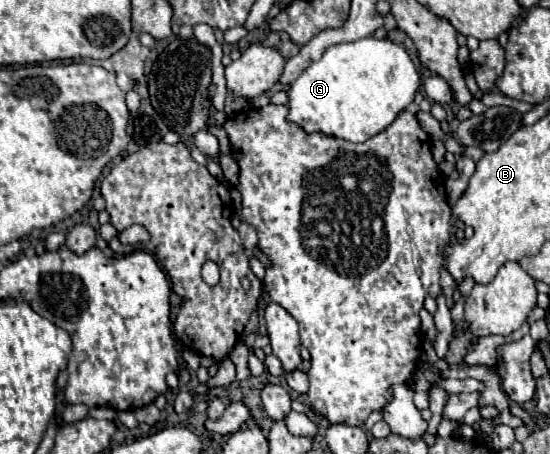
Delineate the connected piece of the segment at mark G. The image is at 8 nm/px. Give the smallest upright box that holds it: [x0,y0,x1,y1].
[287,36,421,142]

